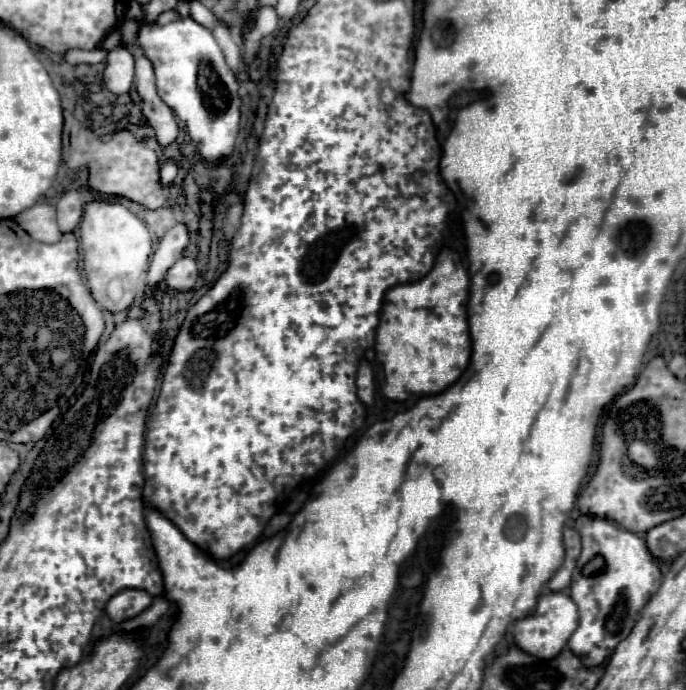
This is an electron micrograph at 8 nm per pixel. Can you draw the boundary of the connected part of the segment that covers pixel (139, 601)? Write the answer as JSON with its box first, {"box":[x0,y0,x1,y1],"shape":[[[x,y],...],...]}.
{"box":[105,589,151,623],"shape":[[[125,589],[113,595],[109,599],[105,611],[113,623],[123,623],[125,619],[137,617],[141,611],[145,611],[151,605],[151,595],[141,589]]]}

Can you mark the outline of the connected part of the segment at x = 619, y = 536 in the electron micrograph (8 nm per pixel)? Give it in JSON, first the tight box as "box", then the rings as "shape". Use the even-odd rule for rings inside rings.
{"box":[567,515,663,667],"shape":[[[581,515],[575,521],[575,529],[581,535],[583,551],[577,559],[569,589],[571,599],[579,607],[579,627],[567,645],[587,667],[595,667],[629,635],[641,617],[641,609],[659,589],[663,575],[659,561],[653,559],[641,535],[595,515]]]}

